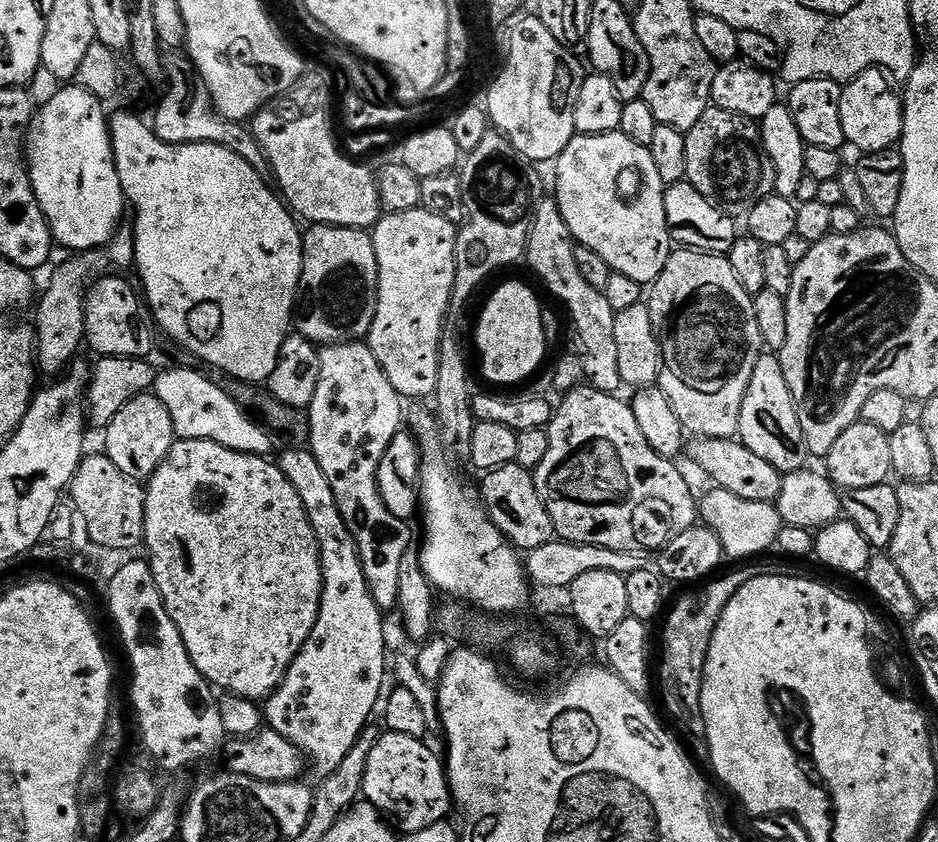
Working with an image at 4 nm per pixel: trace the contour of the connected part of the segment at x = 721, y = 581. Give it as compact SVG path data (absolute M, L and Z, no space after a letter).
M752 562L747 566L733 567L736 568L733 572L728 572L725 576L717 575L703 586L685 591L688 593L678 597L676 605L673 608L671 605L667 609L666 619L663 621L663 624L665 623L664 661L660 664L660 676L658 672L658 688L660 684L660 696L664 699L665 710L692 736L706 737L700 699L702 698L704 667L710 650L710 642L714 638L714 630L718 626L718 618L722 610L726 610L730 598L738 594L742 585L762 575L762 568L756 564L759 563Z

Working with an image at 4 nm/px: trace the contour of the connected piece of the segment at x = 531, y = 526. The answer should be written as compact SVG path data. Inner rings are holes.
M507 464L487 473L480 484L478 499L484 513L494 526L508 539L509 544L521 553L527 554L538 546L546 546L556 536L556 527L538 498L536 477L517 464Z

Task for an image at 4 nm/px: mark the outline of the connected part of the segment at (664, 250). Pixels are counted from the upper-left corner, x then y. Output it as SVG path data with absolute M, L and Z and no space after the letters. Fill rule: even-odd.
M618 130L597 136L577 134L572 137L566 150L562 150L562 154L554 161L554 168L556 168L554 199L562 210L562 218L566 218L566 226L573 241L594 250L594 254L599 254L613 272L626 274L626 278L634 278L634 282L642 286L655 284L666 262L672 257L674 245L666 222L664 205L666 185L662 182L662 178L658 178L654 158L650 158L648 150L638 146L638 142L630 142L630 138L626 138Z

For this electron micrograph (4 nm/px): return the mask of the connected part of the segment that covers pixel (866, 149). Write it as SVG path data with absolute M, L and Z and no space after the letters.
M867 68L843 85L841 101L842 130L845 141L867 154L893 148L904 133L903 105L894 94L887 73L881 68Z

